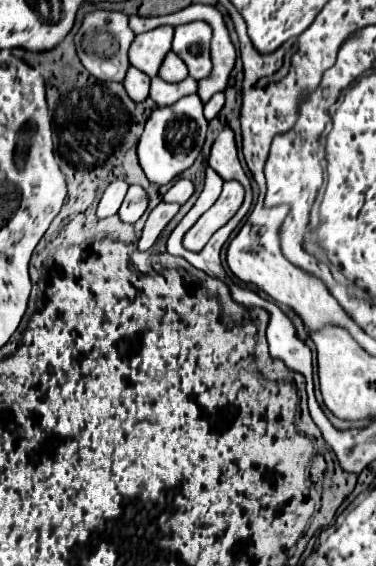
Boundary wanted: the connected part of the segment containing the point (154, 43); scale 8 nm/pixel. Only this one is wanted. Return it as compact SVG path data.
M170 25L156 27L148 33L136 35L136 39L132 41L130 51L128 51L130 65L138 67L140 71L144 71L150 77L156 77L164 55L170 51L172 35L174 35L174 27L170 27Z

